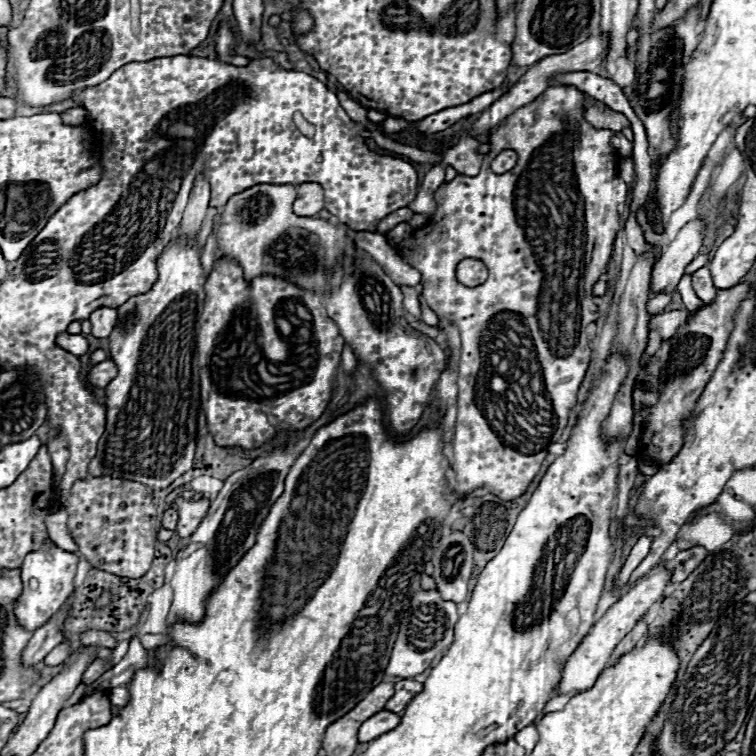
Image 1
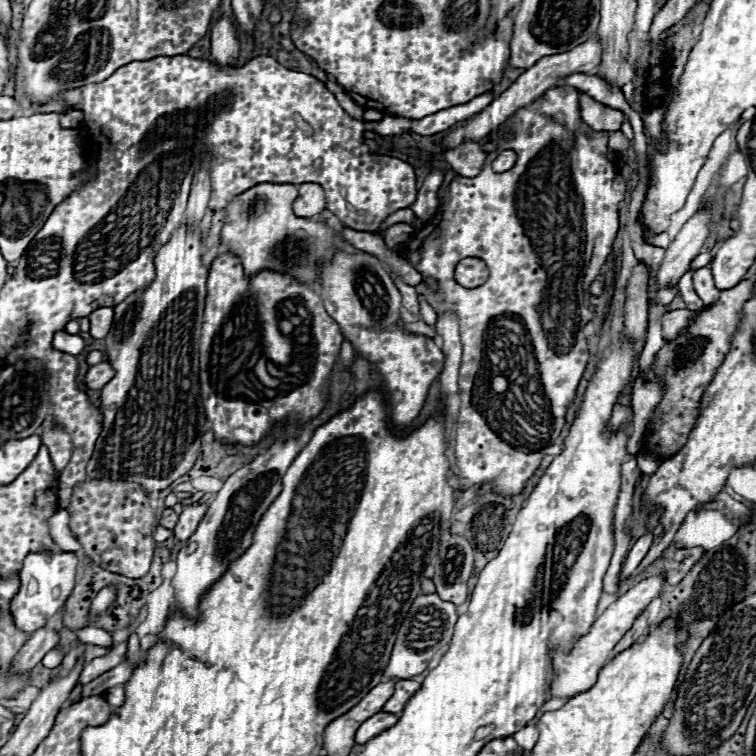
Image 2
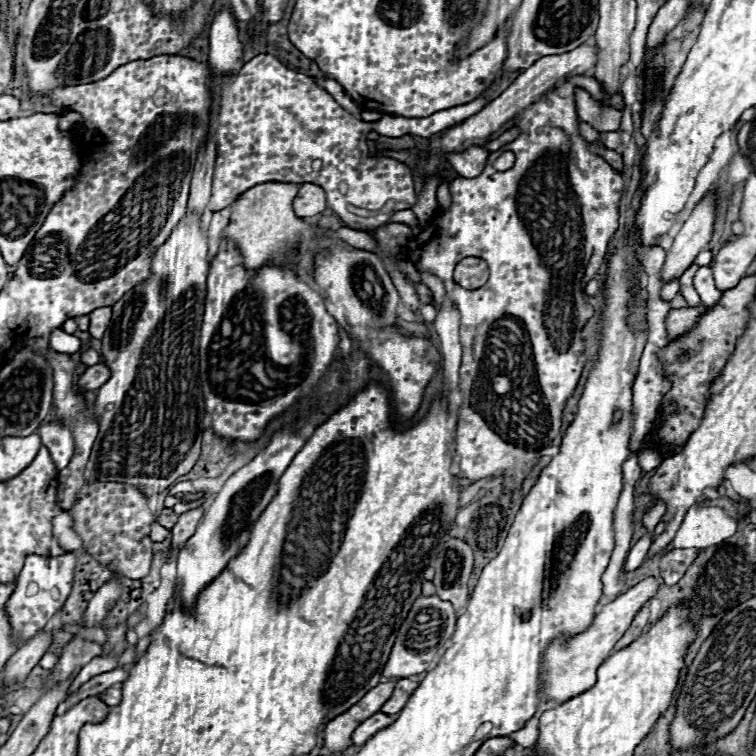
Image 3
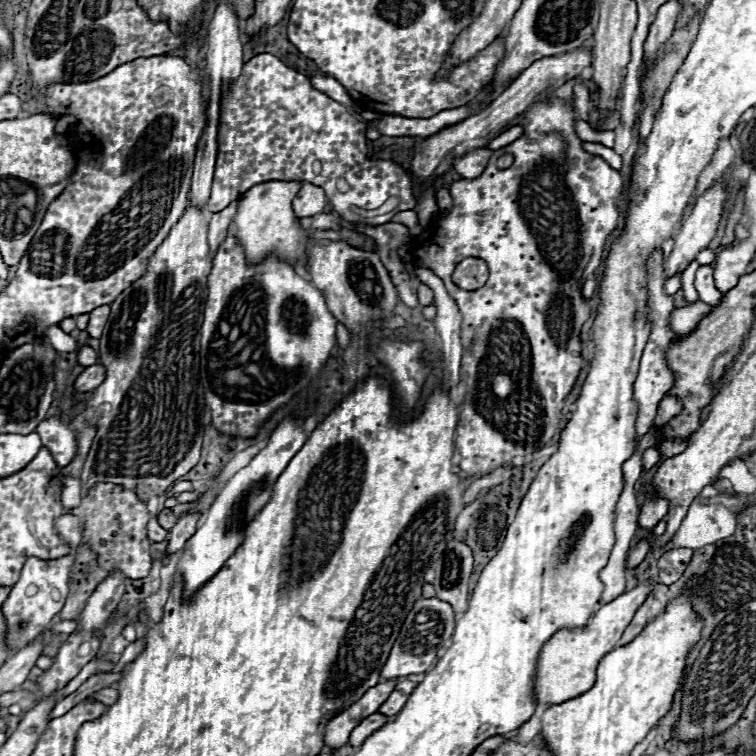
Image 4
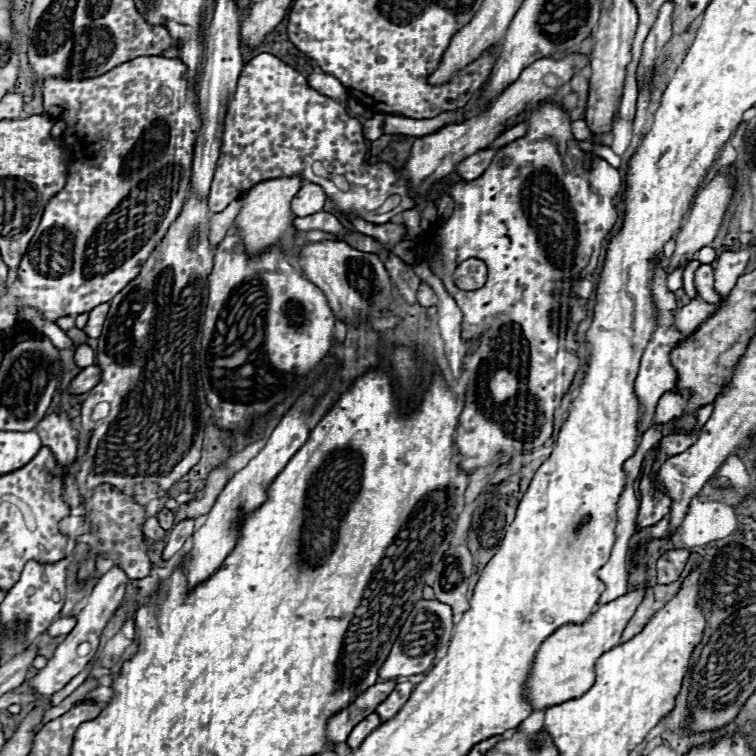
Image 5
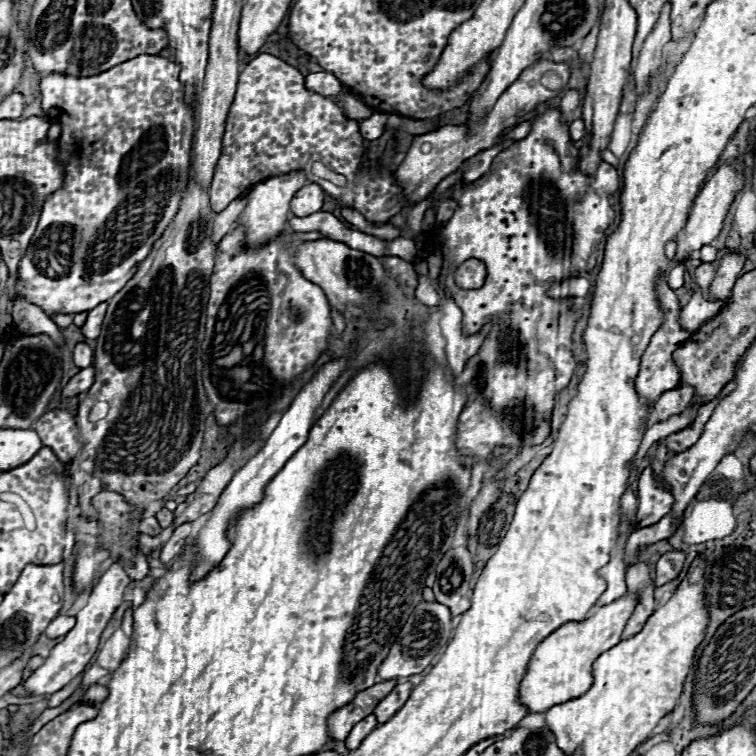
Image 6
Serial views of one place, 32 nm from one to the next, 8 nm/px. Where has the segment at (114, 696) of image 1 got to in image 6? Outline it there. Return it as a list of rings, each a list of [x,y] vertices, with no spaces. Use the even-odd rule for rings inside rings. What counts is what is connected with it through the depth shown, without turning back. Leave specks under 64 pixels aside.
[[[94,684],[86,694],[84,694],[84,700],[86,702],[92,702],[92,704],[100,704],[108,698],[108,688],[102,686],[102,684]]]

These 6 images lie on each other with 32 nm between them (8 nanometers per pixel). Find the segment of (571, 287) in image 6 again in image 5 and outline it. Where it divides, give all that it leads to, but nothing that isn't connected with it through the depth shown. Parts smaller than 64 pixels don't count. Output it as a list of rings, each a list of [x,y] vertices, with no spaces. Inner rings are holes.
[[[577,280],[573,282],[573,291],[578,292],[578,296],[582,296],[582,298],[590,298],[592,296],[592,292],[594,292],[594,288],[596,288],[596,284],[592,282],[592,280]]]

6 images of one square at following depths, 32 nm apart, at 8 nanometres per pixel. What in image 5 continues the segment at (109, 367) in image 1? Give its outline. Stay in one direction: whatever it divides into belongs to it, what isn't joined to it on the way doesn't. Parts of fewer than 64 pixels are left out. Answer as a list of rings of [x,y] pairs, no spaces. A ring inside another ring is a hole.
[[[94,364],[94,366],[88,366],[88,368],[84,368],[84,370],[72,380],[68,392],[70,392],[70,394],[90,392],[90,390],[100,382],[100,378],[102,378],[102,370],[100,370],[96,364]]]

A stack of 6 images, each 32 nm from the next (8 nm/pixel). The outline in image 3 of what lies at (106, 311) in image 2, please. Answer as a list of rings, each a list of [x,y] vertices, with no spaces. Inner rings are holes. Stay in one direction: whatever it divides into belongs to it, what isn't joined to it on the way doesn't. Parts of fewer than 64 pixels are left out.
[[[104,306],[104,308],[96,308],[94,312],[90,312],[90,336],[92,338],[102,338],[108,324],[110,324],[110,318],[112,318],[112,308],[110,306]]]

